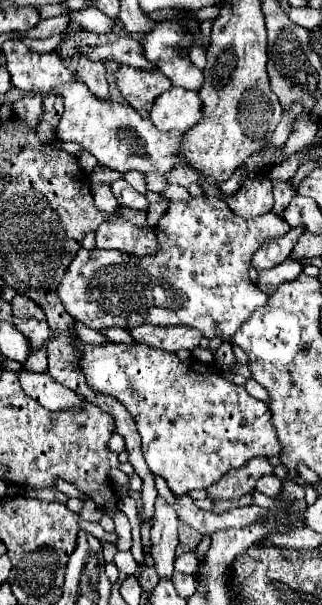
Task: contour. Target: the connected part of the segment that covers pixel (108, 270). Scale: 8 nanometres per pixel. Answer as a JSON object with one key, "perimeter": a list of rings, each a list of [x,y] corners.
{"perimeter":[[[192,198],[190,202],[170,202],[166,214],[154,226],[158,250],[148,256],[132,256],[120,250],[100,250],[100,248],[80,248],[68,266],[62,282],[58,284],[58,296],[66,312],[92,330],[122,328],[132,330],[134,326],[188,326],[200,330],[206,338],[230,340],[230,336],[254,314],[256,308],[266,306],[268,296],[262,294],[250,280],[248,270],[254,252],[270,238],[280,238],[290,232],[286,220],[274,212],[262,218],[252,218],[244,222],[234,218],[230,208],[220,198]]]}

